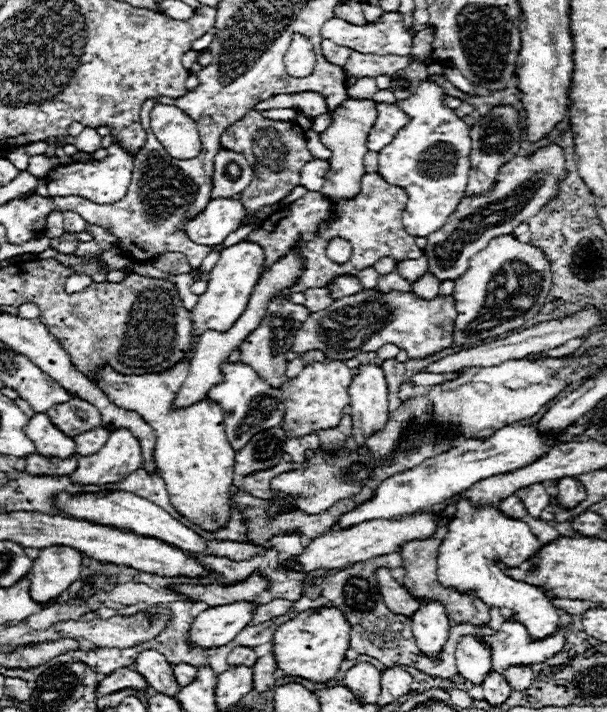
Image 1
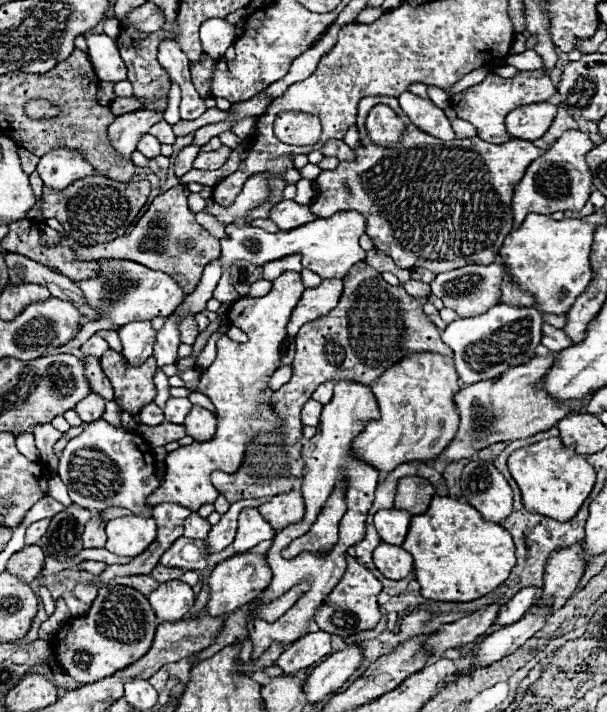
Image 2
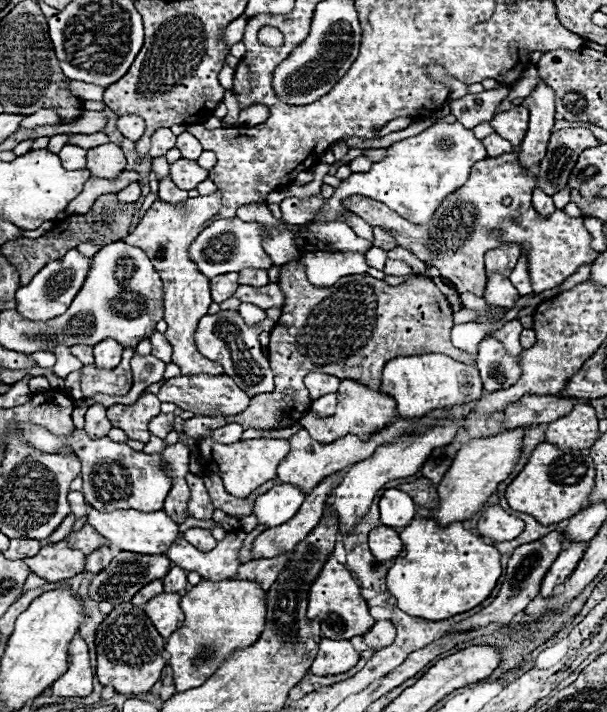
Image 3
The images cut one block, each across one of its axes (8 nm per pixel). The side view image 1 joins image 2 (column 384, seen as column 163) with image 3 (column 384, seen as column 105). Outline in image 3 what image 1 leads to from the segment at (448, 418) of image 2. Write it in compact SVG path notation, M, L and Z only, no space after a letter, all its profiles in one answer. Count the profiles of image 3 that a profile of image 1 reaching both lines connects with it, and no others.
M432 352L418 356L398 356L386 362L382 372L382 390L396 400L396 412L402 418L418 418L418 414L430 414L430 410L478 400L484 388L476 366L462 364L450 356Z

